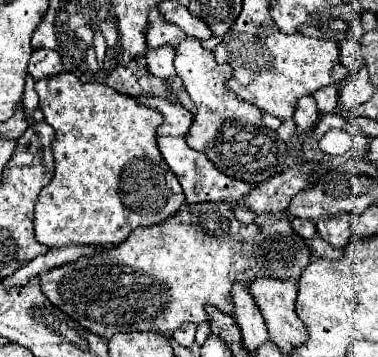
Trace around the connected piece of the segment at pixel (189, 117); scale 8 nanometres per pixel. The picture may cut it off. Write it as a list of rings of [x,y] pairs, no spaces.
[[[137,97],[135,101],[163,113],[165,125],[161,125],[157,129],[159,135],[177,135],[177,137],[187,135],[189,125],[193,123],[193,113],[189,109],[185,109],[183,105],[173,105],[163,97]]]

